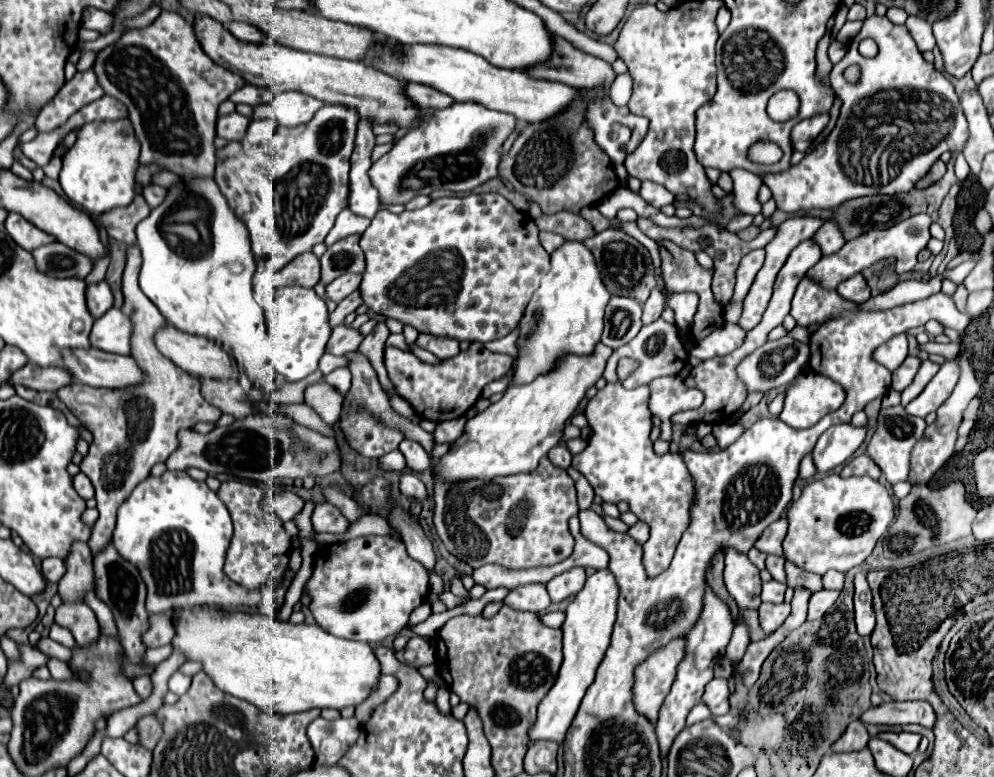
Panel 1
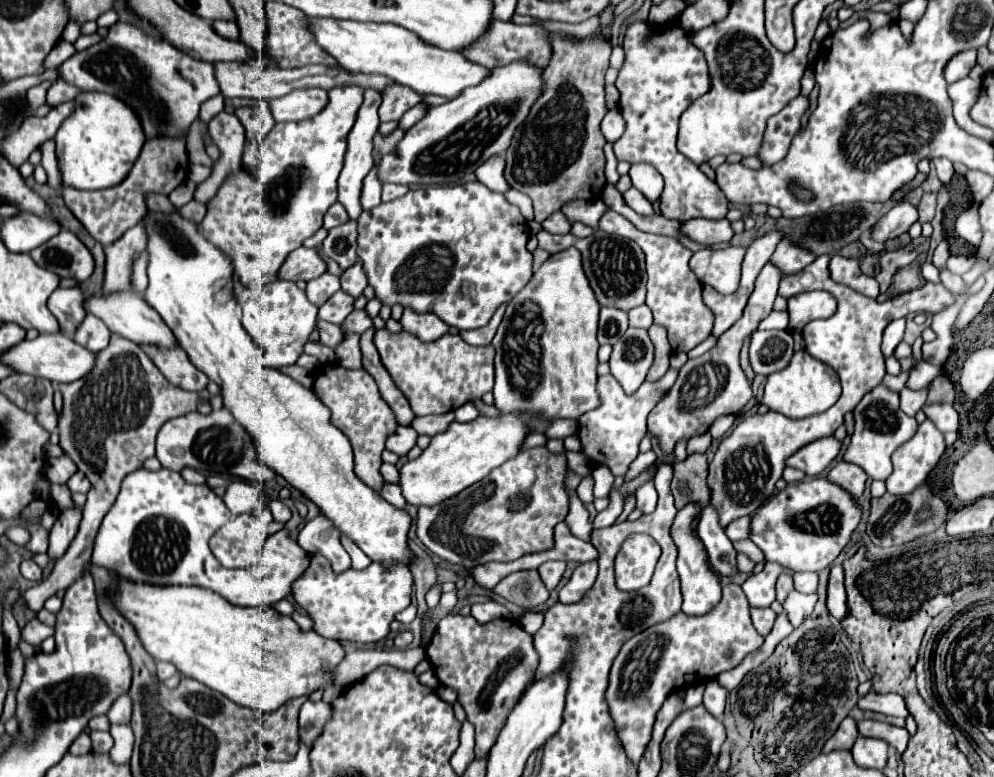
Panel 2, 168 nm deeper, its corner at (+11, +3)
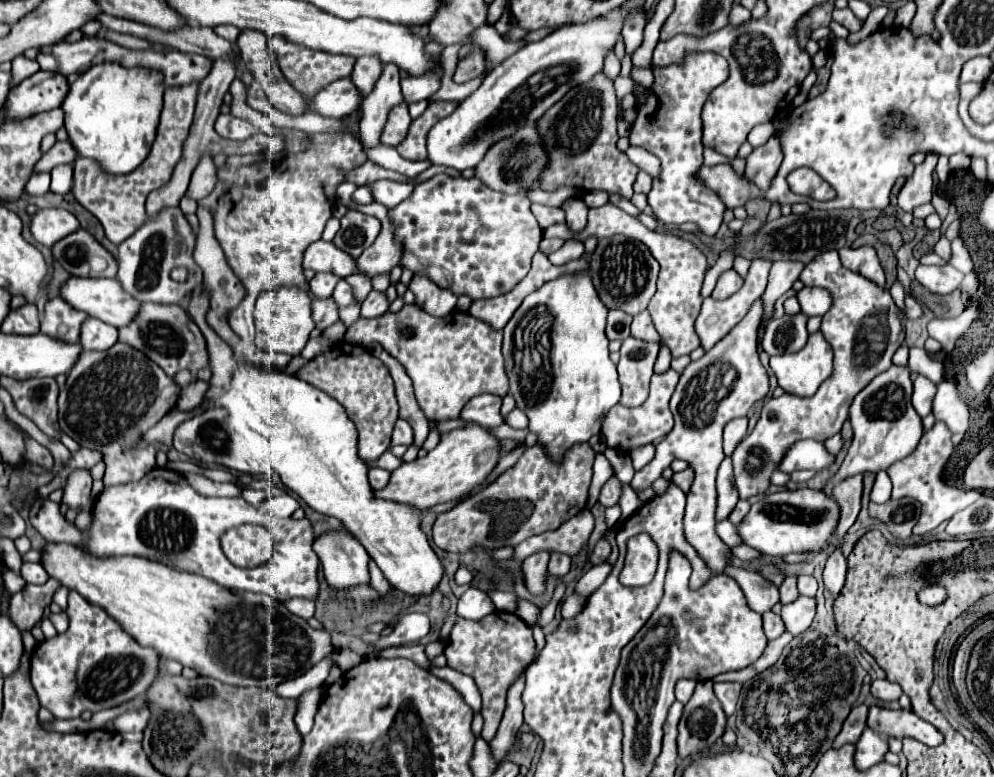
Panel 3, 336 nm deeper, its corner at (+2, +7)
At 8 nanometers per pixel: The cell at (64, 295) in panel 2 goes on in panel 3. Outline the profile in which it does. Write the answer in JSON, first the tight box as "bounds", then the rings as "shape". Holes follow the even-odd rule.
{"bounds":[40,298,88,342],"shape":[[[52,298],[46,302],[44,318],[40,324],[40,332],[58,338],[62,342],[78,342],[80,326],[88,316],[80,310],[74,310],[70,304],[66,304],[62,298]]]}

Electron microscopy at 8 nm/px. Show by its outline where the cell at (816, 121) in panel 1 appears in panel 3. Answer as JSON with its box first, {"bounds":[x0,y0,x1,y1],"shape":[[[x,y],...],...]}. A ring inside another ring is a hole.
{"bounds":[746,136,782,190],"shape":[[[772,136],[764,146],[754,148],[746,158],[746,178],[752,180],[760,190],[768,190],[780,164],[782,150],[778,146],[778,136]]]}

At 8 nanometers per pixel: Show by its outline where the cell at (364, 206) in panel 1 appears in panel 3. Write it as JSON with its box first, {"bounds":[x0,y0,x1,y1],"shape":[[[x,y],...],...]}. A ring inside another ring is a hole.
{"bounds":[360,64,402,148],"shape":[[[386,64],[382,76],[374,84],[374,90],[364,98],[360,136],[364,146],[372,148],[380,144],[380,132],[386,124],[386,114],[392,106],[402,102],[400,92],[400,68],[396,64]]]}

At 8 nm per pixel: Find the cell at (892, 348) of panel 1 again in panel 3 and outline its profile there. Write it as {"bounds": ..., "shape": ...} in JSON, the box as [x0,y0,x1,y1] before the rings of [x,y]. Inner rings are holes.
{"bounds":[890,280,906,310],"shape":[[[894,280],[894,284],[890,286],[890,294],[892,294],[896,306],[898,306],[900,310],[904,310],[904,296],[906,296],[906,292],[904,292],[904,286],[902,286],[900,280]]]}

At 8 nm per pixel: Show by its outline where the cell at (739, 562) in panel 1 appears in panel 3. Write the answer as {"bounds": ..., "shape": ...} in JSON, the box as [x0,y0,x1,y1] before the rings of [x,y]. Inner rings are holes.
{"bounds":[716,458,738,520],"shape":[[[730,458],[722,460],[716,484],[718,484],[718,508],[716,508],[716,520],[718,520],[718,518],[728,518],[730,510],[734,510],[738,502],[738,490],[734,486],[734,470]]]}

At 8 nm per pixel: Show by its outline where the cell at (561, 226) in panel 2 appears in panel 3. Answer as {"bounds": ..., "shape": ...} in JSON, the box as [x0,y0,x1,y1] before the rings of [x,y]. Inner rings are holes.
{"bounds":[530,202,564,228],"shape":[[[532,202],[530,210],[532,210],[534,218],[538,220],[540,228],[548,228],[548,226],[552,226],[552,224],[560,224],[560,222],[564,222],[562,208],[550,208],[550,206],[542,206],[542,204]]]}

